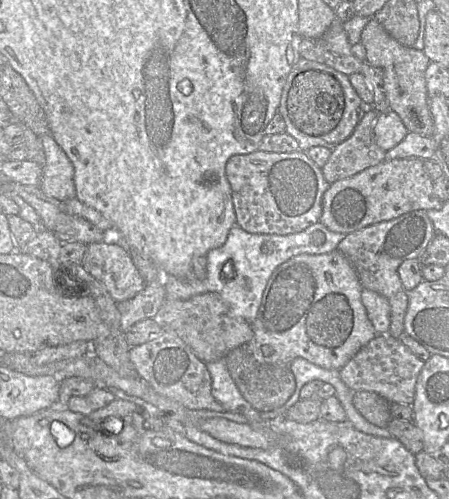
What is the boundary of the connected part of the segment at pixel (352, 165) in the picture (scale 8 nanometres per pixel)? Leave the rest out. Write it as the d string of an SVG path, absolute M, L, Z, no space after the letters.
M368 111L358 122L353 133L343 142L337 144L322 167L326 181L335 181L351 177L385 159L386 151L374 140L374 124L380 112Z

